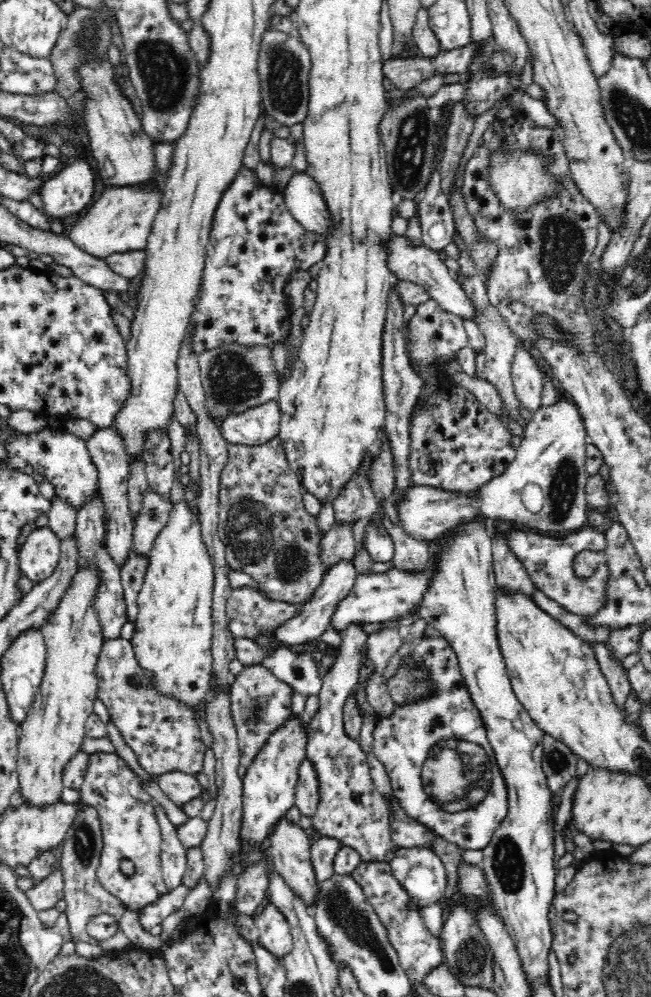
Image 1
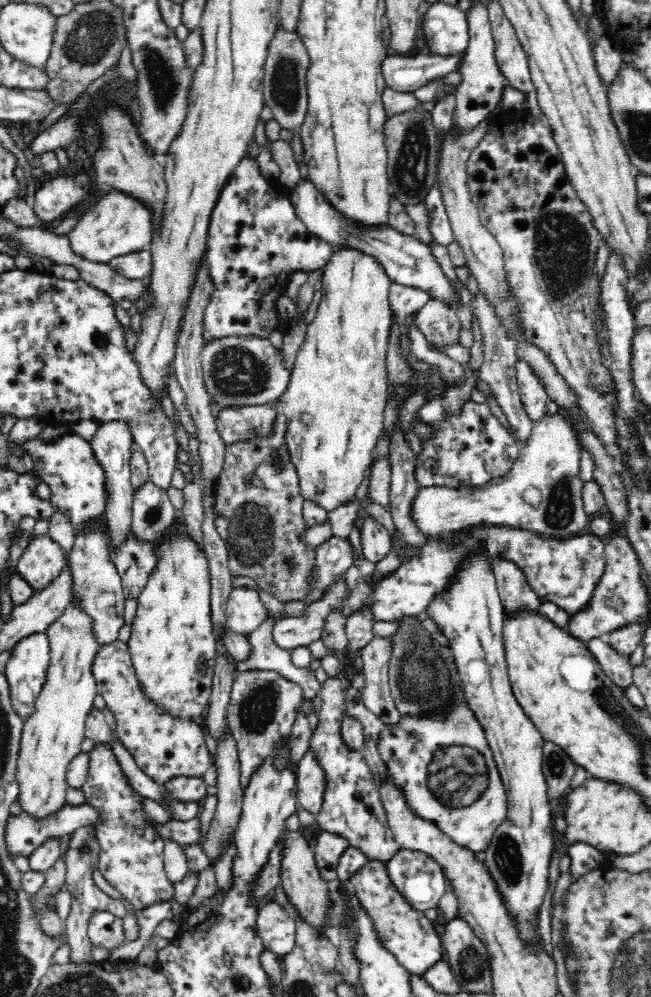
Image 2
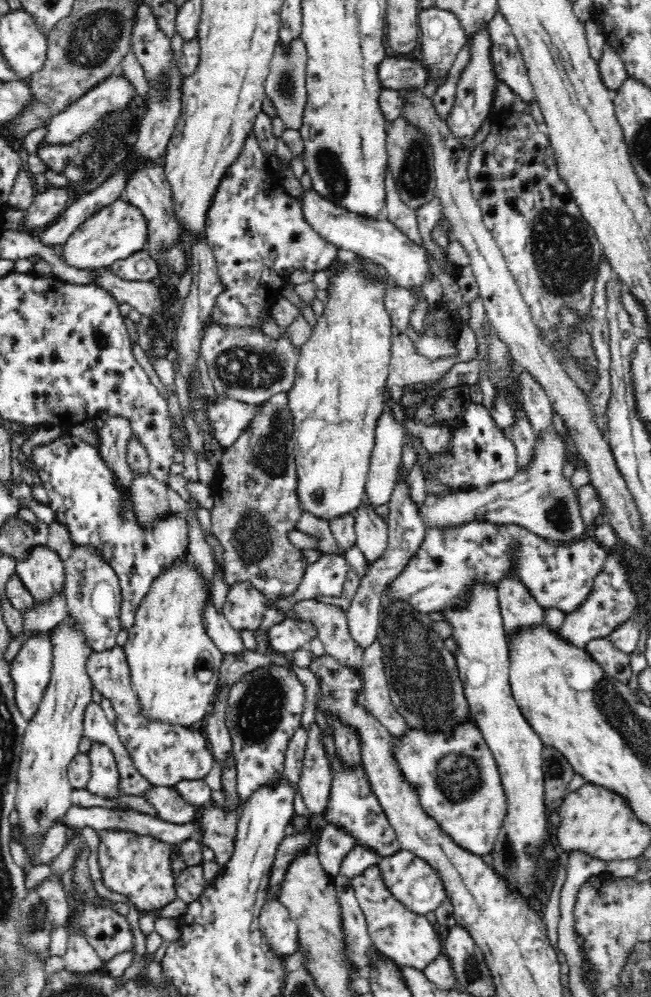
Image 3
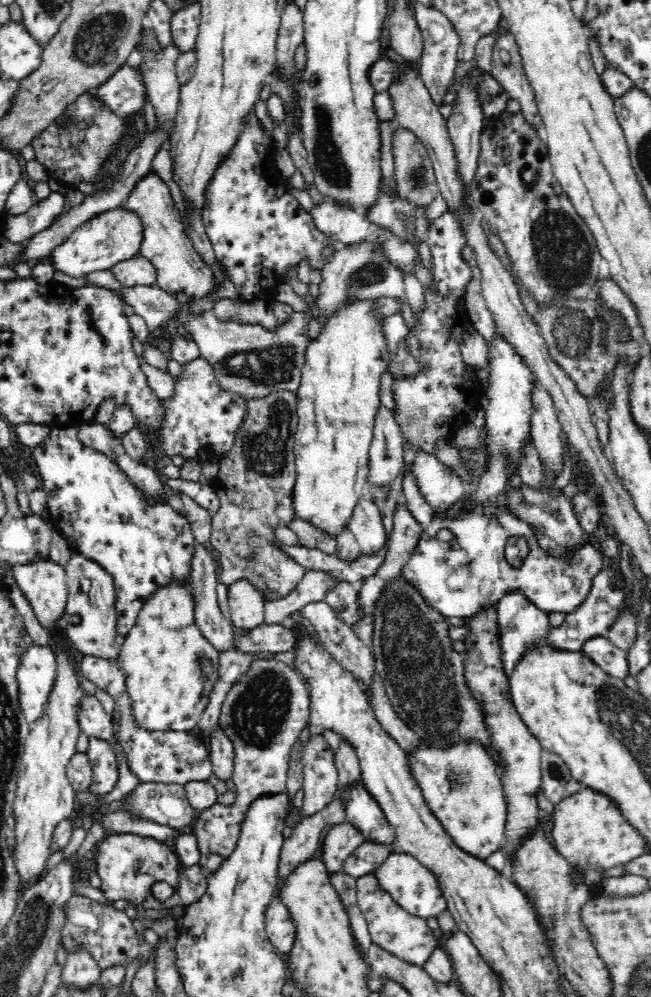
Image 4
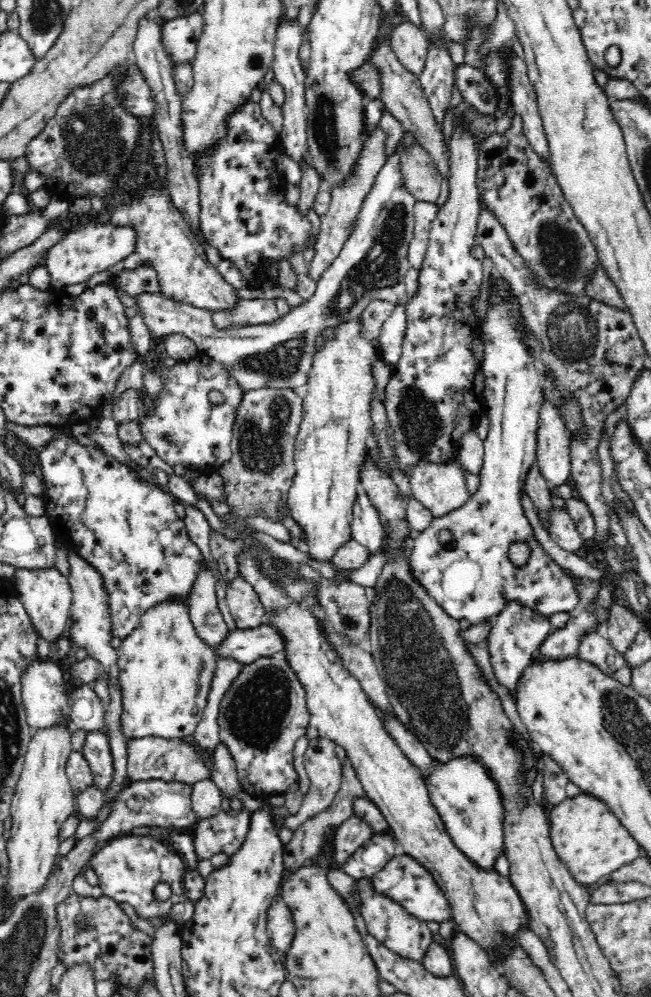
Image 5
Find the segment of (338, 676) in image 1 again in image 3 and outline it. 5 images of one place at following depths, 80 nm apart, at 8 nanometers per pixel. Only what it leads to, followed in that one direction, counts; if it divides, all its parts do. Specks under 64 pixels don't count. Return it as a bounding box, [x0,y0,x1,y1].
[319,476,426,858]

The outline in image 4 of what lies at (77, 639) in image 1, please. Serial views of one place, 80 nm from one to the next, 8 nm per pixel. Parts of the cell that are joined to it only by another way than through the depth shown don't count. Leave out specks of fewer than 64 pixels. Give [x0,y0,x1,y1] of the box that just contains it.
[12,640,87,886]

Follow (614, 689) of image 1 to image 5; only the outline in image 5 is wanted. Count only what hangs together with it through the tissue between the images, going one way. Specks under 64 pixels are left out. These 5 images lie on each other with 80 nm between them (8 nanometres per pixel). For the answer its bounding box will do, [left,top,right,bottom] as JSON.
[578,633,627,674]

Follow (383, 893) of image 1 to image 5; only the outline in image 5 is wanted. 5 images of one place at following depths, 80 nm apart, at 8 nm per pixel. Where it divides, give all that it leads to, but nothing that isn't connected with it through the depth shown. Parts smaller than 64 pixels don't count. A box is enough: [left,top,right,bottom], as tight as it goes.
[357,878,434,963]

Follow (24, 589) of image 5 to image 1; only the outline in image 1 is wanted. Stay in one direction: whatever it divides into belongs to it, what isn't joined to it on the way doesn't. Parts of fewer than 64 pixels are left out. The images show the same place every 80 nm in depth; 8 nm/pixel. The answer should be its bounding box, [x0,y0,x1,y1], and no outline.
[19,526,61,584]

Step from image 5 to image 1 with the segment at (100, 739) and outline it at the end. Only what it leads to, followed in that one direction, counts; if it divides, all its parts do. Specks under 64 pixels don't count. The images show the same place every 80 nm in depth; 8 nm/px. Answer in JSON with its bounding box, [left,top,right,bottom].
[78,752,167,912]

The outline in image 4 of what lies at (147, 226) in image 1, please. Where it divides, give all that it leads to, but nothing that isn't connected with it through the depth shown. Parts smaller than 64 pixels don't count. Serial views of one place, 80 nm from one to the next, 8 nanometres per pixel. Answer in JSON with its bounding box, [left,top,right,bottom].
[48,205,144,278]

